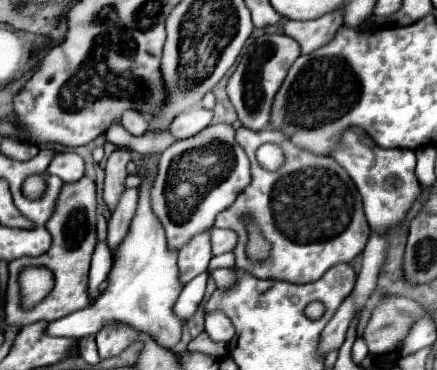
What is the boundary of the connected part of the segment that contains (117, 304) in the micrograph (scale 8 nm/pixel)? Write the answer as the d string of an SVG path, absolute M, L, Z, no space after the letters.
M145 155L145 169L151 177L143 183L139 193L139 207L133 217L133 225L129 229L129 237L125 237L125 245L117 249L117 261L113 261L113 269L109 273L109 285L95 301L95 305L75 311L63 319L51 321L47 331L55 337L73 337L81 339L97 333L105 321L121 321L125 325L133 325L133 329L141 329L149 333L157 343L171 349L181 339L183 321L173 317L173 301L177 301L183 285L177 285L177 253L165 253L165 231L157 225L157 217L149 211L149 185L153 183L153 173L157 167L157 155Z

